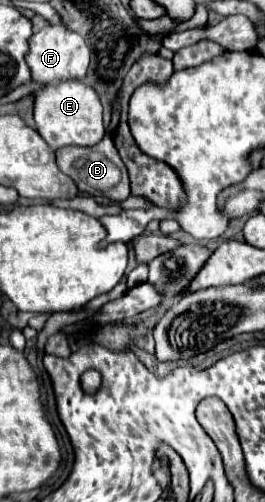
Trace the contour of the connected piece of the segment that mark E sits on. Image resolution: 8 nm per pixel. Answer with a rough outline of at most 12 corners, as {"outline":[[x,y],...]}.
{"outline":[[78,81],[34,93],[36,129],[52,151],[104,137],[96,91]]}

